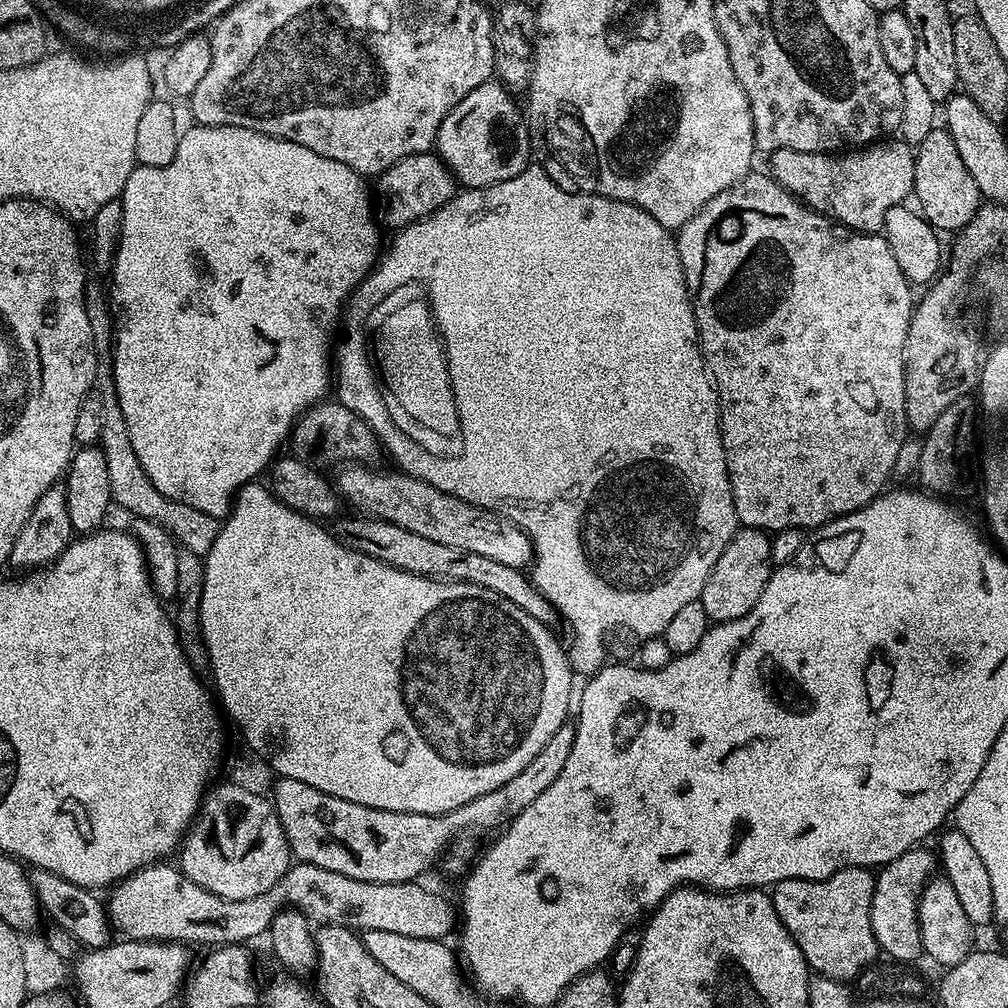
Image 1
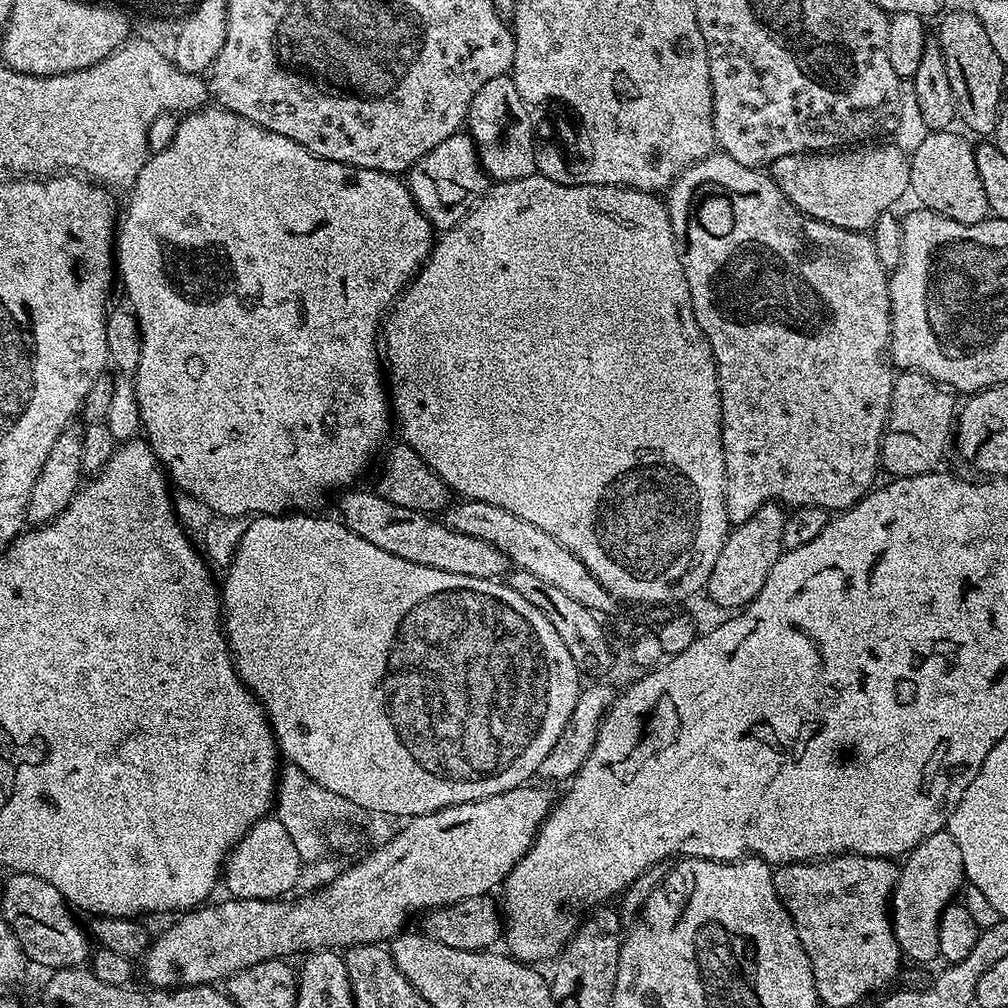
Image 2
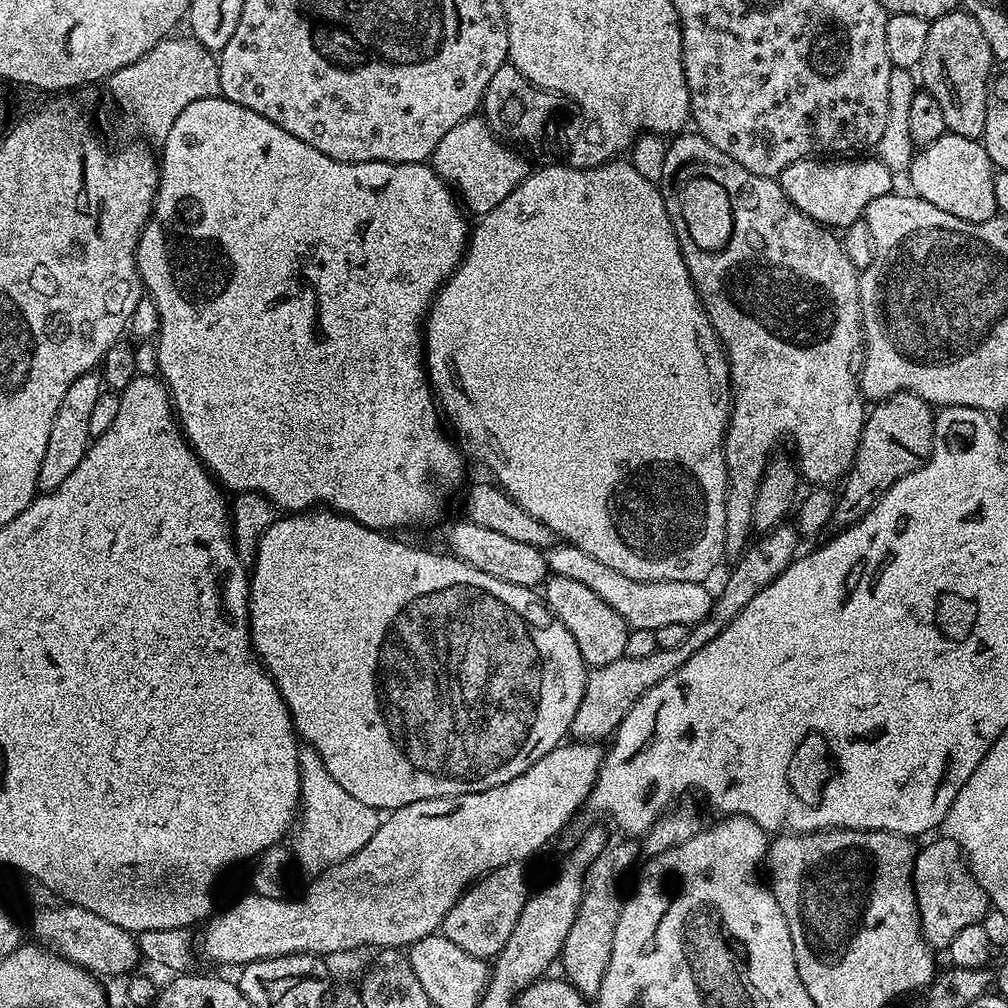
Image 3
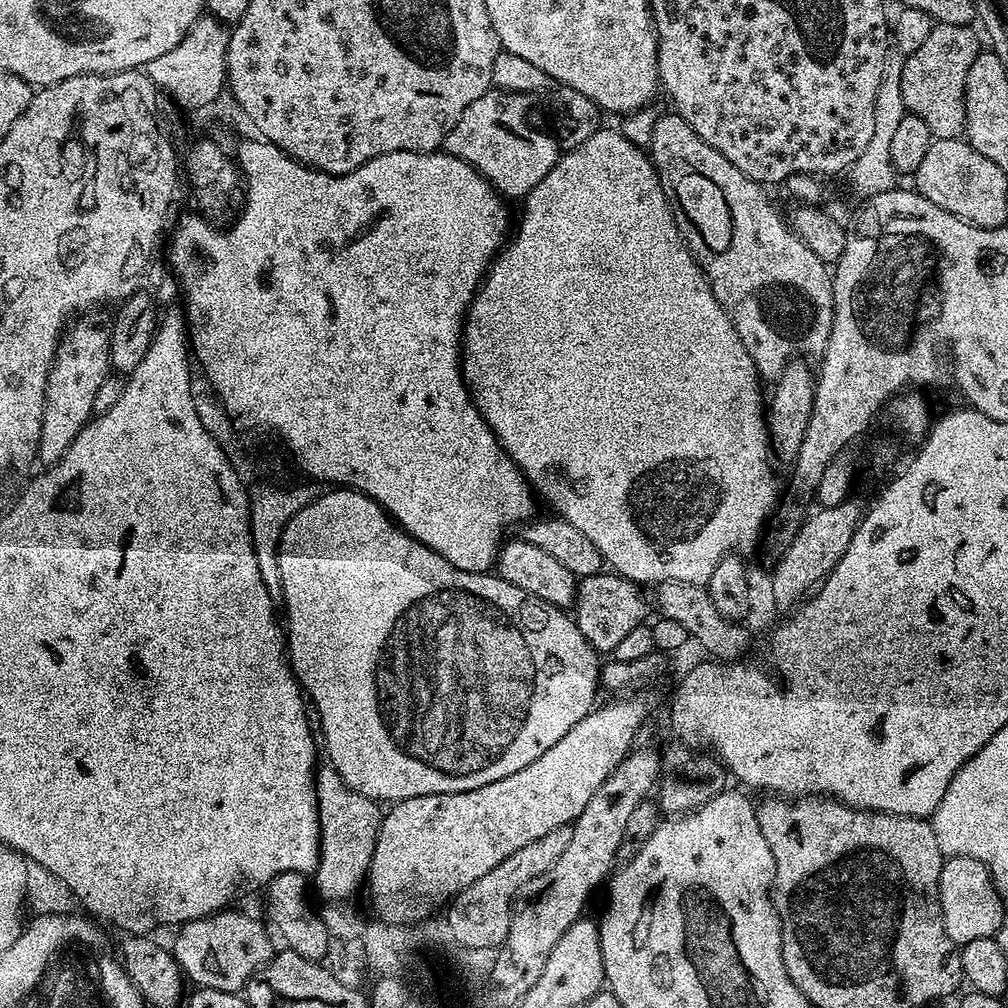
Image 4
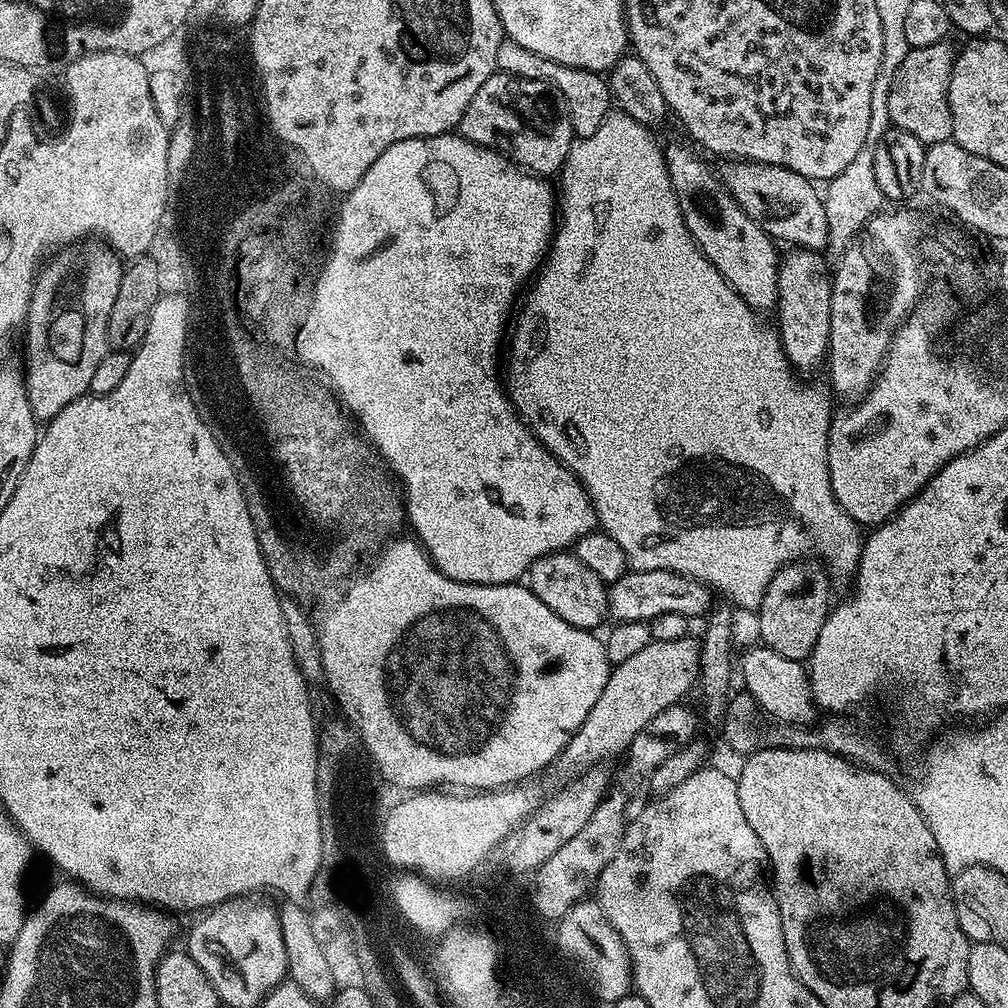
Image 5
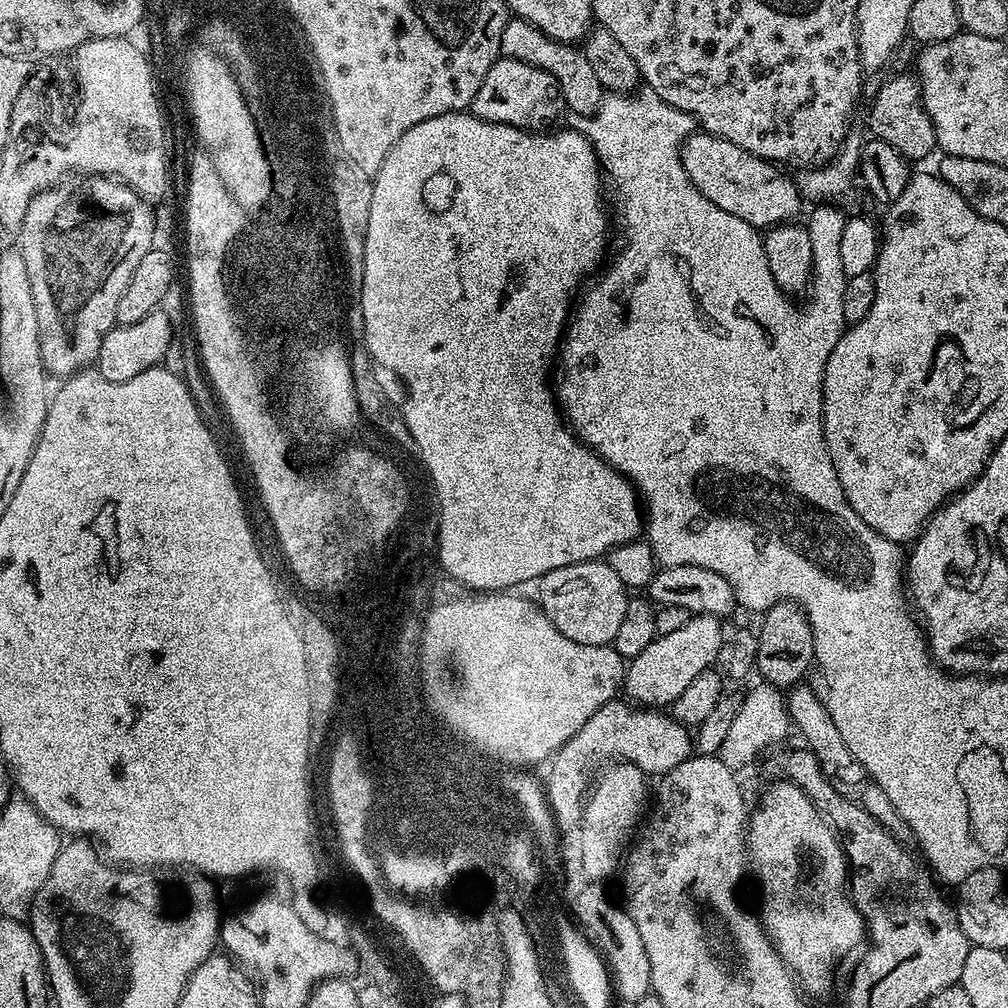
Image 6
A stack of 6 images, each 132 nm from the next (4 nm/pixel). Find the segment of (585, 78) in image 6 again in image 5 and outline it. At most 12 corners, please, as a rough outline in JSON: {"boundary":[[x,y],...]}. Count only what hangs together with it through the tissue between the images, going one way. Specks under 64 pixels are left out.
{"boundary":[[507,38],[496,71],[546,82],[577,137],[614,104],[601,73],[562,66]]}

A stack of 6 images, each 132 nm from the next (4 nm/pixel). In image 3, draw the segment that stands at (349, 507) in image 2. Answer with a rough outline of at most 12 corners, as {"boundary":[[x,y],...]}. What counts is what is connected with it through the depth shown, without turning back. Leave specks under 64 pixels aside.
{"boundary":[[461,519],[451,555],[514,586],[550,575],[541,549]]}

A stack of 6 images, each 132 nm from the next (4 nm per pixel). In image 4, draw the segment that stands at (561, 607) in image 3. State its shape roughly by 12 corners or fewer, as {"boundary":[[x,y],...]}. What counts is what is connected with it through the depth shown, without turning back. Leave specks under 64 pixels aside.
{"boundary":[[619,574],[577,583],[574,619],[611,654],[645,623],[641,585]]}

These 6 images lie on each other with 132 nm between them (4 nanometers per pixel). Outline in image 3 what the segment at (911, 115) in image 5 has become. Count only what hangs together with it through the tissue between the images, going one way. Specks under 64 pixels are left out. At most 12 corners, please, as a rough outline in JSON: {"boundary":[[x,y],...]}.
{"boundary":[[971,11],[929,23],[918,80],[948,132],[980,140],[992,41]]}

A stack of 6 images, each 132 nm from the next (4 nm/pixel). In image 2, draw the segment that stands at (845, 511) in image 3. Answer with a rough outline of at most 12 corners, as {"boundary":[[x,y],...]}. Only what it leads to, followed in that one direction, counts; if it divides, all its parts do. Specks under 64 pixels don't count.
{"boundary":[[904,370],[892,381],[880,463],[933,471],[950,448],[953,393]]}

